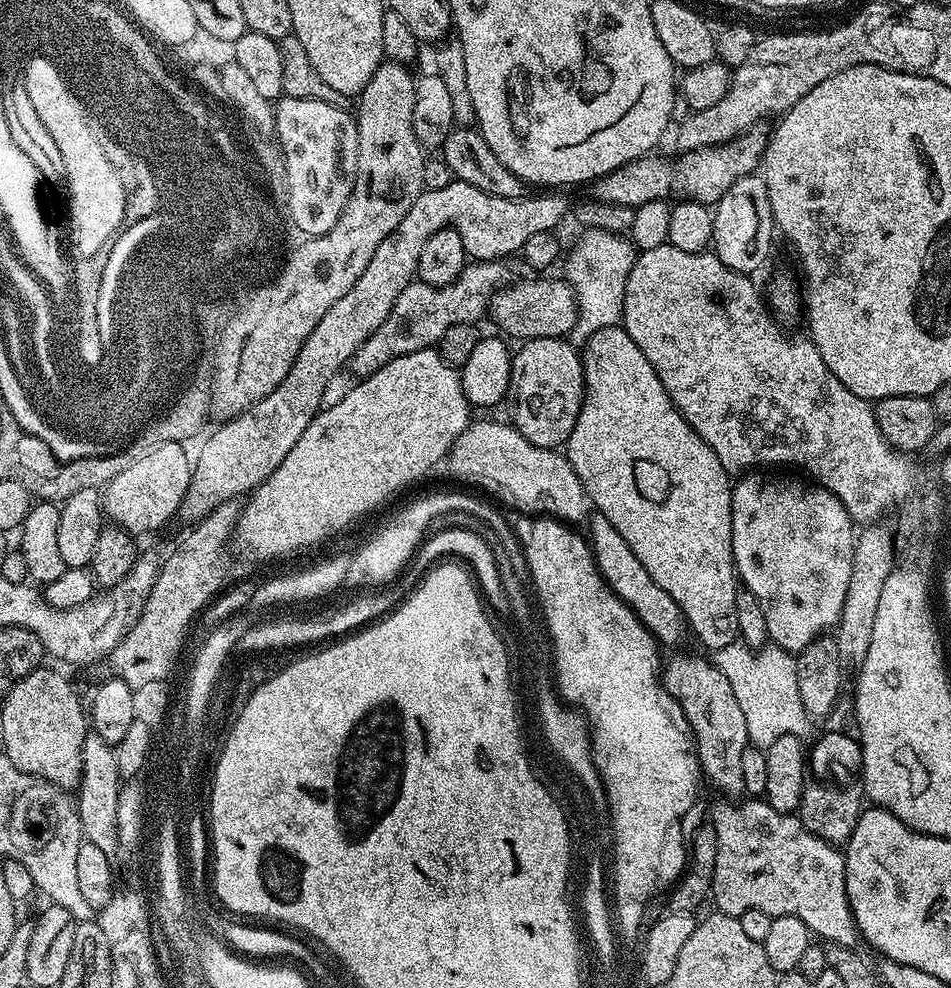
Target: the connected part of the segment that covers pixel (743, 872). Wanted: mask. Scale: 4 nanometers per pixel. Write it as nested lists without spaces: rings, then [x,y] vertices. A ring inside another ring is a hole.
[[[748,798],[735,808],[735,803],[724,802],[713,810],[710,822],[718,834],[718,858],[714,861],[714,878],[710,900],[715,911],[739,918],[746,910],[763,910],[774,916],[793,916],[806,922],[809,933],[828,944],[857,947],[860,932],[850,910],[846,894],[846,866],[844,853],[837,845],[818,838],[800,821],[799,815],[779,812],[760,798]]]

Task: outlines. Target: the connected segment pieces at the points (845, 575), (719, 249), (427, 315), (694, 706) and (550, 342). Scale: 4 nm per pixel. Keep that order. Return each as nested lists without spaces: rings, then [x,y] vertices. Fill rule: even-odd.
[[[759,473],[735,481],[731,496],[731,546],[737,577],[760,603],[768,639],[783,652],[799,654],[819,636],[831,633],[840,621],[842,602],[850,582],[856,536],[854,521],[833,492],[808,482],[803,488],[796,480],[765,480]]]
[[[763,175],[738,178],[738,182],[734,182],[734,186],[730,186],[730,190],[726,190],[726,194],[722,194],[722,198],[715,204],[712,217],[714,234],[711,247],[720,261],[735,272],[756,274],[772,256],[772,232],[774,236],[777,231]]]
[[[477,260],[465,263],[458,278],[446,286],[430,286],[419,278],[412,281],[398,294],[398,302],[394,302],[394,310],[358,346],[352,355],[350,369],[356,378],[363,378],[382,370],[386,362],[394,358],[402,358],[406,354],[414,354],[414,350],[430,348],[441,343],[444,333],[450,326],[458,323],[479,325],[480,319],[486,316],[494,297],[513,283],[511,263],[504,260]]]
[[[707,655],[704,656],[676,656],[669,664],[667,661],[662,672],[664,688],[672,696],[672,704],[678,709],[684,723],[690,726],[696,741],[701,773],[718,791],[728,795],[725,797],[740,798],[745,795],[742,754],[746,754],[750,746],[746,718],[738,707],[726,674],[722,674],[722,670],[718,670]]]
[[[538,338],[523,341],[515,349],[507,403],[512,404],[511,423],[534,446],[559,449],[574,430],[574,422],[584,401],[584,361],[567,339]]]

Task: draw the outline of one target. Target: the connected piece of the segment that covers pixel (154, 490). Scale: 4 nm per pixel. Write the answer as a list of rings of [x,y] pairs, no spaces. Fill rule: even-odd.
[[[166,442],[151,448],[145,456],[138,456],[132,465],[125,465],[103,489],[102,508],[113,525],[126,532],[156,532],[180,510],[186,490],[190,486],[193,461],[184,444]]]

